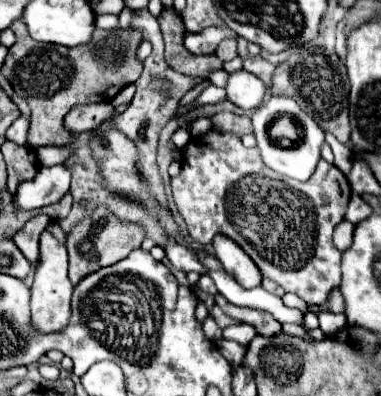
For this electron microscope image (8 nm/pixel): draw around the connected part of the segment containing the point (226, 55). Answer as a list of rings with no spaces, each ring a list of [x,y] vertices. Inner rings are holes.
[[[227,37],[224,39],[220,43],[215,54],[223,62],[230,61],[235,58],[235,55],[237,55],[237,39],[233,39],[233,37]]]

